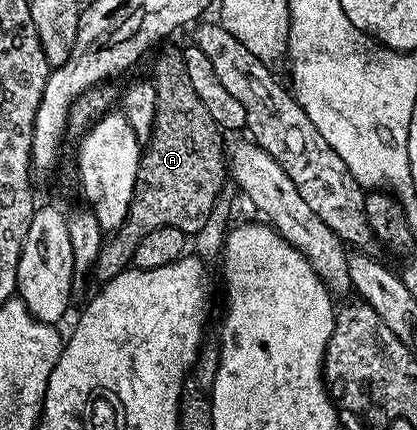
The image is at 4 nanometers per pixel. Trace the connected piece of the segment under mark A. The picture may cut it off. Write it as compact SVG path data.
M166 49L155 59L152 84L156 91L154 134L150 136L149 141L145 142L142 150L126 224L114 230L112 236L103 240L100 247L99 257L95 261L92 272L93 280L98 280L98 283L108 282L128 268L139 239L148 235L148 231L156 231L165 225L176 227L188 235L200 231L212 211L213 203L220 195L222 186L228 181L228 161L224 156L224 149L222 153L223 134L218 124L212 119L212 115L208 115L208 107L200 103L200 97L193 90L192 83L188 79L188 71L182 62L181 52L173 53L172 50Z

